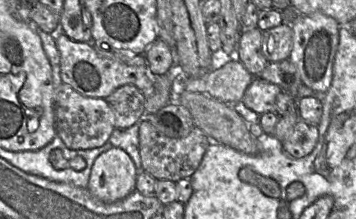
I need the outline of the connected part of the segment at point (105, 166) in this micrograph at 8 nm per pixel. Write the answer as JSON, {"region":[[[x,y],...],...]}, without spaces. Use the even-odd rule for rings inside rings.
{"region":[[[113,146],[94,161],[87,188],[101,201],[114,203],[136,190],[137,174],[129,154]]]}

